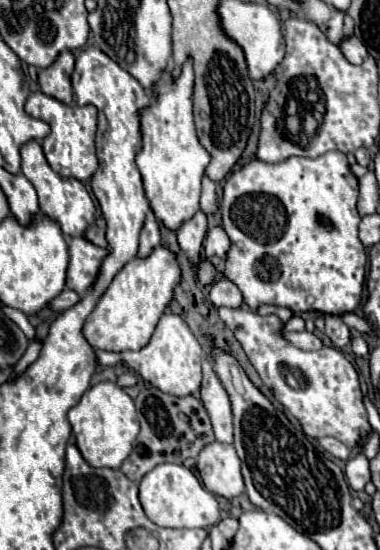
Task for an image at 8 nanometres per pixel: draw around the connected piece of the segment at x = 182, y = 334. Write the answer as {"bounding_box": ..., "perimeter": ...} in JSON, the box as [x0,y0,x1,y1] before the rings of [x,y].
{"bounding_box":[95,313,203,397],"perimeter":[[[165,313],[159,319],[157,329],[153,333],[151,341],[143,349],[121,353],[96,350],[95,354],[96,359],[101,357],[104,363],[108,362],[107,355],[109,355],[109,366],[114,366],[120,361],[125,361],[145,381],[149,381],[153,387],[157,387],[157,389],[161,389],[163,393],[169,393],[169,395],[187,397],[187,395],[197,393],[199,387],[201,387],[201,357],[203,357],[203,347],[199,345],[199,341],[195,339],[195,335],[189,331],[187,323],[179,315],[175,315],[175,313]]]}

